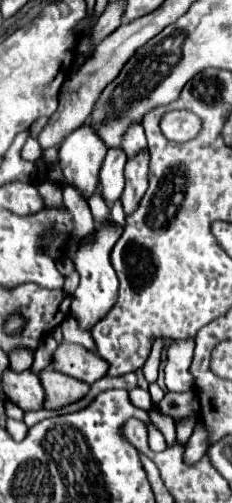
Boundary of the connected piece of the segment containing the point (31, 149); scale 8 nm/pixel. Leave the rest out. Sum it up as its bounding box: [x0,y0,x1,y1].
[23,138,43,162]

